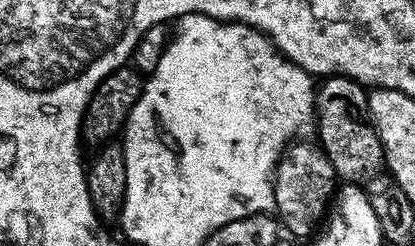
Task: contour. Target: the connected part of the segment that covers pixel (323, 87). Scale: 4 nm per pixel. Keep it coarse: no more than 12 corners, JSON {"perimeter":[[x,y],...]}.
{"perimeter":[[330,76],[314,132],[349,184],[385,171],[365,85]]}

